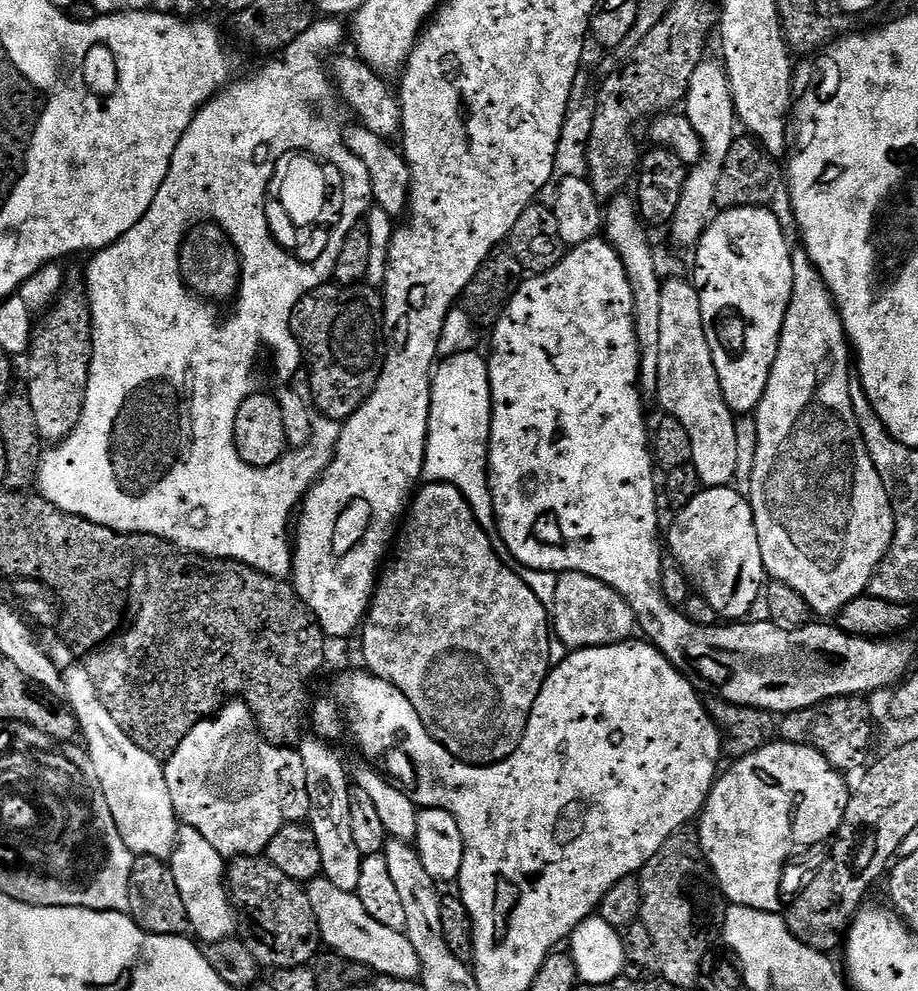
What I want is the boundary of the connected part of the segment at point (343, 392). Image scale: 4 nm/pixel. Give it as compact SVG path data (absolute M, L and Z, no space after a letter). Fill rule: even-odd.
M329 282L318 286L310 294L306 294L298 302L298 306L292 312L292 333L296 335L296 340L300 344L301 353L306 357L306 368L308 371L308 387L310 389L310 398L314 403L315 409L323 416L328 416L332 420L341 422L348 420L357 412L370 398L374 386L380 377L380 371L384 369L384 354L386 351L386 329L384 326L384 298L381 289L376 286L369 286L367 283L359 284L337 284Z

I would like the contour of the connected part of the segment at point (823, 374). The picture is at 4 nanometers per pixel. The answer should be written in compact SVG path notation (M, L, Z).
M793 251L792 261L794 290L790 294L790 306L786 310L786 322L782 326L782 334L778 342L778 358L774 358L774 366L770 370L770 382L766 384L766 394L762 394L762 402L754 413L758 426L758 450L754 454L754 474L747 485L746 495L751 500L754 510L754 526L758 530L758 546L762 546L765 573L772 580L782 582L792 590L798 590L798 594L806 598L806 602L817 617L832 618L847 604L854 602L854 598L868 592L868 584L874 578L878 566L884 561L892 545L896 530L896 515L892 509L890 494L870 458L870 450L866 450L866 442L862 438L858 418L854 416L854 402L850 400L850 382L854 378L853 369L850 367L850 345L848 335L844 332L840 312L836 308L836 300L807 251Z

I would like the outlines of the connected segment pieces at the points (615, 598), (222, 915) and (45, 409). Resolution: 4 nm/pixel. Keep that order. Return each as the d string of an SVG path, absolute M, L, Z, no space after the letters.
M565 572L557 579L556 599L551 605L550 616L554 621L555 639L559 643L561 640L568 650L623 644L633 639L638 628L636 611L626 598L598 582L598 578L581 572Z
M184 826L179 829L176 849L172 852L170 867L174 882L178 882L178 894L186 906L189 929L209 945L219 940L235 937L238 932L238 912L229 895L226 883L226 860L198 834L198 830Z
M65 286L60 291L56 303L35 321L32 330L32 344L28 347L28 389L26 395L34 409L34 422L38 426L41 441L55 446L67 438L80 424L86 402L86 390L90 378L92 361L92 305L88 302L88 293L83 287Z

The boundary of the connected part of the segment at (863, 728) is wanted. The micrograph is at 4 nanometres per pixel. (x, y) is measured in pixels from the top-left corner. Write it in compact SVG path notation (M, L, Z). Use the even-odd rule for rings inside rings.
M835 696L821 704L787 713L778 724L779 739L817 748L843 775L849 789L862 786L862 778L870 764L868 747L872 744L872 708L866 701L864 696Z

